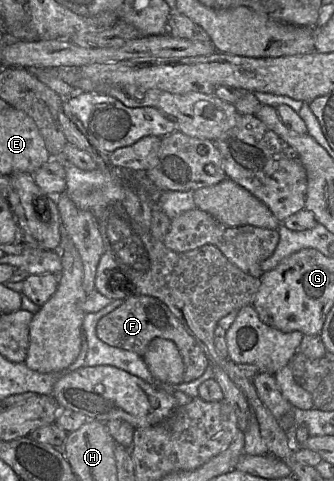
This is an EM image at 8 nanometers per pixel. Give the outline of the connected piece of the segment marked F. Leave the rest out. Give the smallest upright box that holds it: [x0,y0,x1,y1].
[96,294,210,383]

